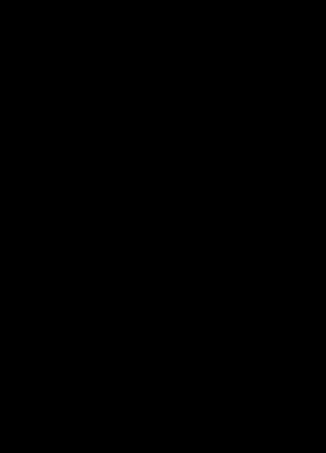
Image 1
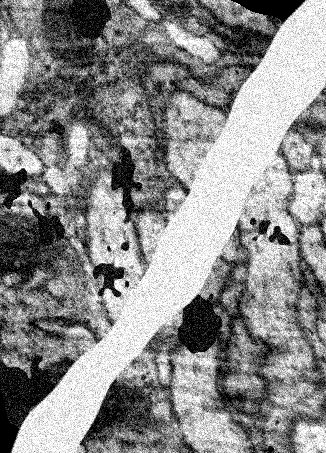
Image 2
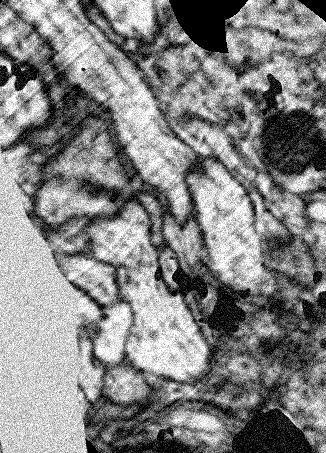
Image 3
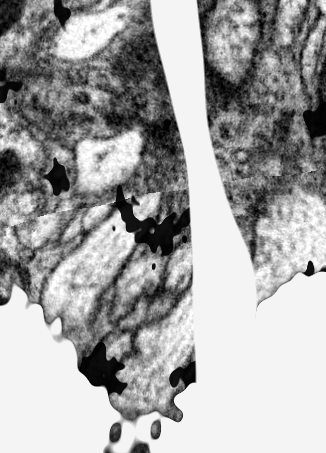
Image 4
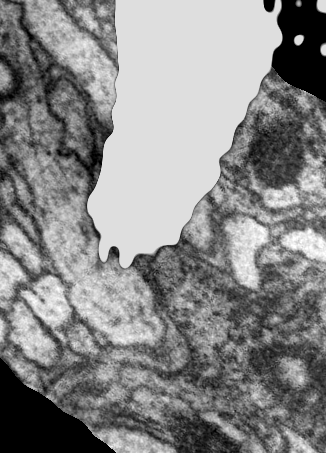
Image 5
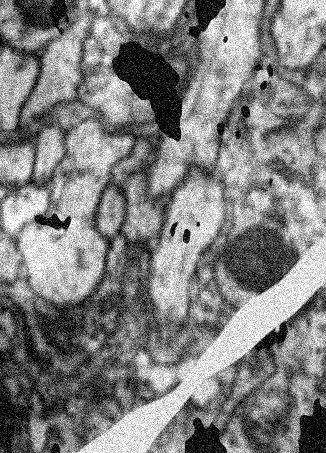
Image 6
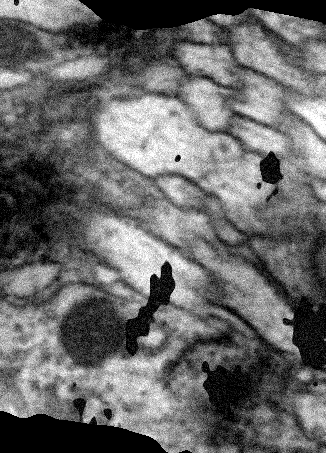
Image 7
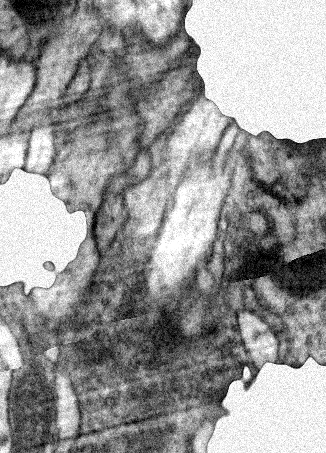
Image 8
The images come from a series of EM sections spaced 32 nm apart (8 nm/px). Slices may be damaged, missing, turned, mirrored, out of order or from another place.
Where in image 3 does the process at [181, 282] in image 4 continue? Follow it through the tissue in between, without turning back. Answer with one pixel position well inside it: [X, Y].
[170, 265]

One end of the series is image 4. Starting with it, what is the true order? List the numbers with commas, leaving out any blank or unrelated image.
4, 5, 2, 8, 7, 3, 6

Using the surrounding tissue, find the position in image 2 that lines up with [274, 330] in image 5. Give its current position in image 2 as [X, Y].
[76, 86]

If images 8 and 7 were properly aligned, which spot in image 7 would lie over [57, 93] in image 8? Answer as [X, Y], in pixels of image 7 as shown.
[320, 168]

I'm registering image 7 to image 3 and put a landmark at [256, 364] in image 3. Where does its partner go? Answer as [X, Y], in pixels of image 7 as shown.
[48, 147]

